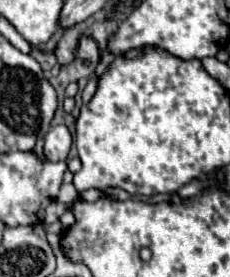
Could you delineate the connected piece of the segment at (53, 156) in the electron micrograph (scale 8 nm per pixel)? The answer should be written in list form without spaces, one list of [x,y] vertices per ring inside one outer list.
[[[65,125],[53,127],[45,137],[45,155],[49,161],[65,161],[71,149],[71,133]]]

